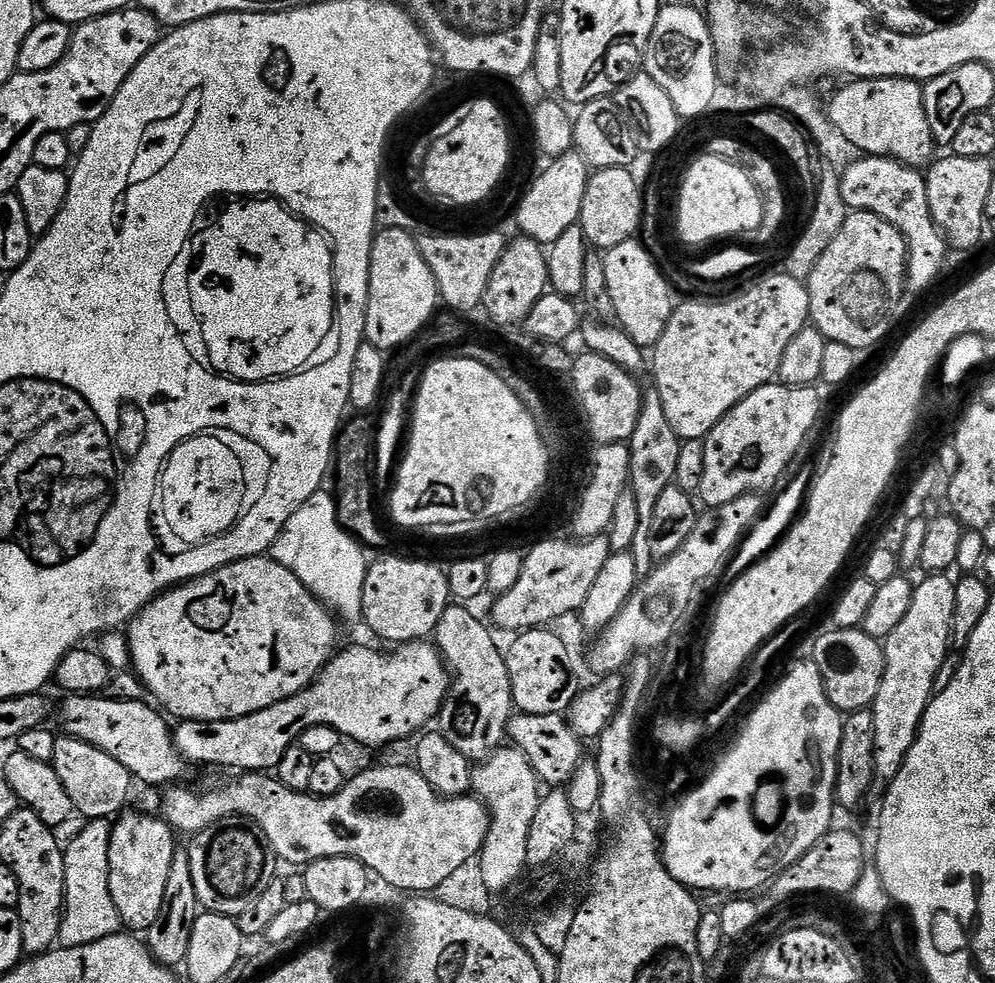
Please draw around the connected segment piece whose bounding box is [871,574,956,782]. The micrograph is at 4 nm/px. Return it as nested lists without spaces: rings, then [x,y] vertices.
[[[928,574],[914,587],[914,602],[900,625],[883,641],[884,673],[878,698],[871,710],[874,716],[874,750],[877,781],[890,782],[904,764],[924,721],[924,712],[937,687],[936,675],[952,644],[952,619],[956,613],[956,585],[948,574]]]

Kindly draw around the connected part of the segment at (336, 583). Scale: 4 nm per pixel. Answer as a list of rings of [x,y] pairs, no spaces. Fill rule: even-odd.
[[[321,490],[306,498],[306,502],[290,514],[290,522],[282,526],[282,534],[273,542],[270,555],[295,574],[298,582],[310,589],[343,623],[345,620],[359,625],[364,618],[362,590],[370,563],[363,551],[360,541],[340,524],[335,495]]]

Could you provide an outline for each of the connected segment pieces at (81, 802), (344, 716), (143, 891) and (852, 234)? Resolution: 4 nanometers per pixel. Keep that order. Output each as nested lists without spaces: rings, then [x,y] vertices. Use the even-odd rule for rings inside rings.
[[[59,735],[54,744],[54,758],[51,762],[70,796],[73,809],[85,819],[111,819],[124,809],[133,777],[117,759],[111,758],[99,747],[90,746],[72,736]]]
[[[432,642],[401,644],[395,650],[388,651],[392,652],[379,652],[376,648],[348,648],[345,652],[337,651],[328,661],[328,665],[320,671],[316,681],[298,694],[266,710],[246,714],[237,720],[209,724],[197,720],[179,721],[172,732],[172,741],[176,743],[176,748],[185,761],[217,764],[220,768],[240,768],[236,770],[244,774],[264,774],[276,769],[278,762],[282,762],[282,754],[286,754],[286,750],[290,750],[290,746],[297,743],[302,733],[310,730],[310,726],[330,726],[338,730],[341,737],[348,739],[349,736],[368,748],[384,748],[395,740],[404,740],[412,735],[415,737],[431,725],[428,724],[431,720],[433,723],[439,717],[444,700],[448,697],[450,669],[440,650]]]
[[[121,815],[112,824],[110,838],[110,898],[118,906],[120,923],[129,933],[147,933],[162,910],[162,898],[166,898],[166,878],[178,847],[177,833],[159,815]]]
[[[849,211],[846,222],[842,222],[842,230],[838,230],[834,242],[830,242],[826,254],[818,258],[818,266],[814,266],[806,281],[811,323],[827,341],[842,342],[842,346],[850,346],[857,350],[874,347],[892,328],[892,315],[900,304],[900,295],[906,292],[907,274],[908,247],[902,234],[894,230],[890,222],[874,214]]]

